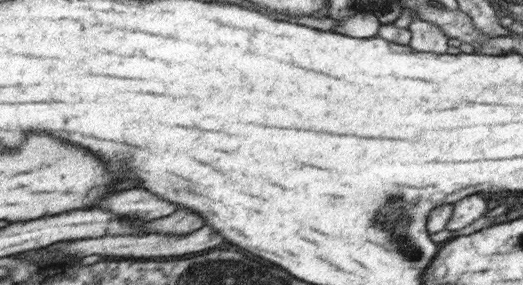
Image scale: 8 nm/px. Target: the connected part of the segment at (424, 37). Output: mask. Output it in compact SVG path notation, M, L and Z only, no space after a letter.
M420 16L413 18L410 25L407 26L408 32L410 32L408 45L413 50L420 52L443 54L448 45L447 38L442 31L436 25L422 21Z

